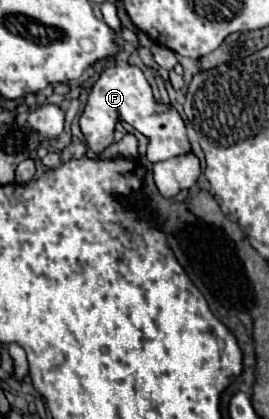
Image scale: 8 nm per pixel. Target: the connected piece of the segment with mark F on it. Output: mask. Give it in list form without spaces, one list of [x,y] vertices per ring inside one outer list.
[[[108,65],[98,81],[92,85],[86,107],[80,115],[80,129],[82,135],[90,147],[90,151],[100,153],[106,147],[110,147],[114,143],[114,127],[116,123],[128,123],[132,125],[136,131],[140,131],[144,137],[148,137],[148,161],[150,163],[158,163],[170,157],[178,157],[178,155],[188,155],[192,151],[190,141],[186,137],[186,127],[182,117],[178,115],[178,111],[172,105],[164,105],[158,103],[152,95],[152,87],[146,81],[144,73],[134,67],[134,65]]]

